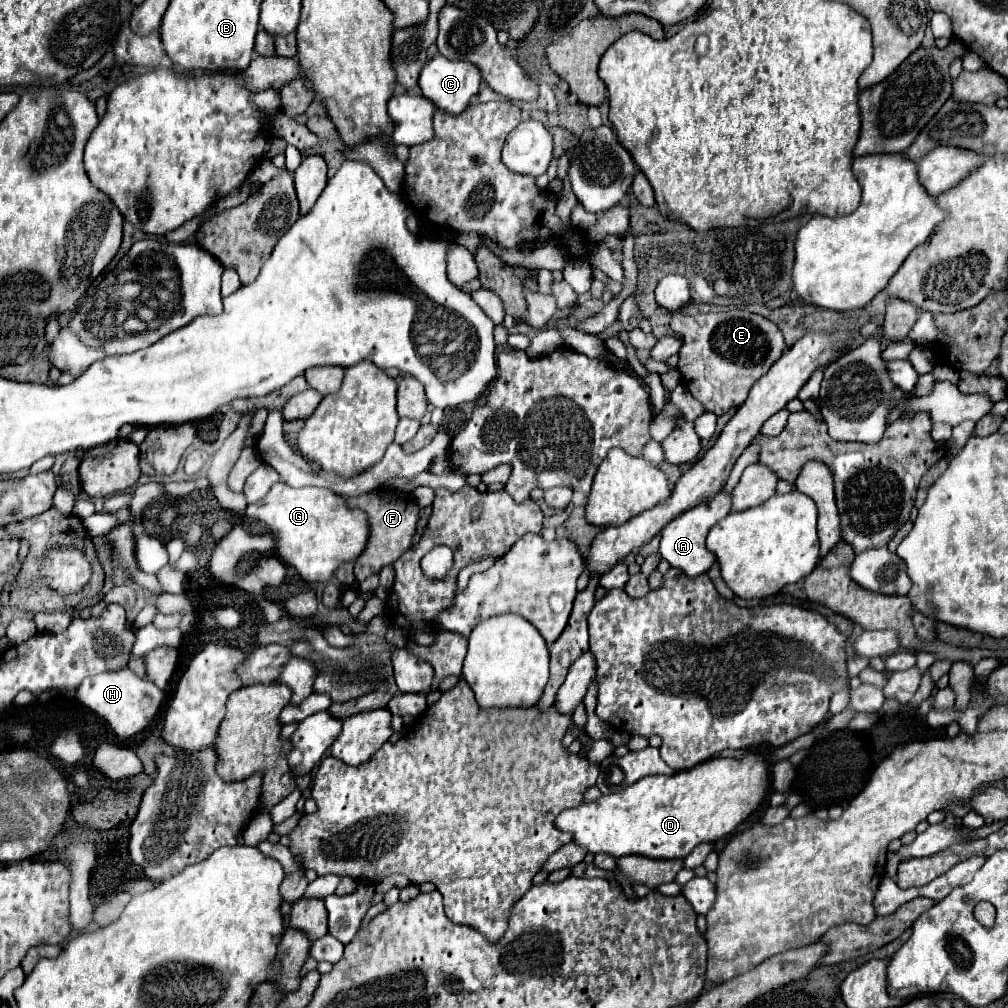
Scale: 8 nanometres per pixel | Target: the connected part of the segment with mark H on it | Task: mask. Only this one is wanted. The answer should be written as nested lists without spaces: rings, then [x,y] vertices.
[[[122,669],[120,673],[100,673],[84,679],[78,687],[76,701],[108,721],[108,725],[120,739],[128,739],[150,725],[164,701],[164,693],[156,685],[152,685],[152,681],[136,677],[130,669]]]

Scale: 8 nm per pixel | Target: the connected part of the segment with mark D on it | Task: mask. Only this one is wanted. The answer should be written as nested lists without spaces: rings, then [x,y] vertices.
[[[748,755],[742,761],[736,759],[710,759],[704,765],[680,771],[676,775],[652,775],[640,779],[636,785],[622,793],[602,795],[596,801],[582,803],[574,809],[566,809],[556,817],[554,825],[560,831],[572,835],[572,841],[586,849],[586,853],[606,853],[612,857],[642,855],[650,859],[684,859],[688,853],[704,843],[718,841],[730,835],[764,799],[768,789],[768,769],[760,755]]]

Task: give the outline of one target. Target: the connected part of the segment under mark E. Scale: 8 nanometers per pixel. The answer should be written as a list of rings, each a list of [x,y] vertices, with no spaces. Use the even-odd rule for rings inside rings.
[[[740,309],[698,315],[676,313],[670,327],[682,337],[678,371],[682,373],[684,387],[714,415],[724,415],[730,407],[740,407],[750,387],[768,373],[786,349],[782,331],[770,319]]]

